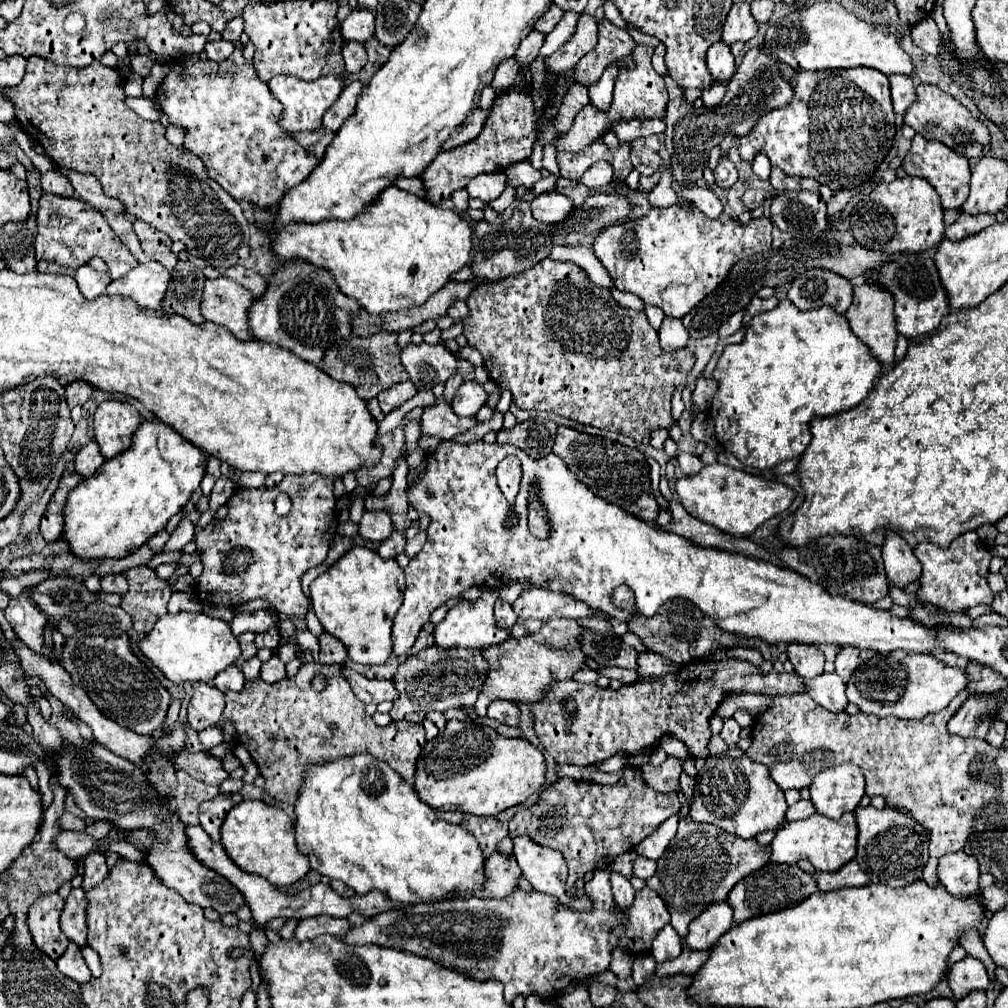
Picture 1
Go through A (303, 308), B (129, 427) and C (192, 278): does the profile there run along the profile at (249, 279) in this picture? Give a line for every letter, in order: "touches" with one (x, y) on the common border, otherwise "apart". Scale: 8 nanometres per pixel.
A: touches (264, 292)
B: apart
C: apart

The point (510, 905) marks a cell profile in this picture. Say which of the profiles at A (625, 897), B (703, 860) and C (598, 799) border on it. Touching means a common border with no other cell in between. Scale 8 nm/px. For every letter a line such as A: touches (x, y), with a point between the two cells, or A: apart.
A: touches (613, 894)
B: touches (662, 900)
C: touches (601, 868)

